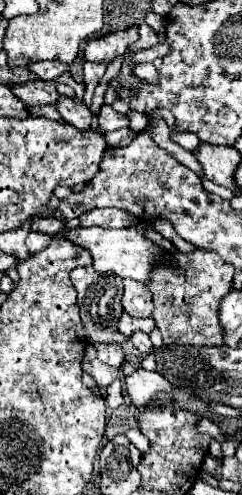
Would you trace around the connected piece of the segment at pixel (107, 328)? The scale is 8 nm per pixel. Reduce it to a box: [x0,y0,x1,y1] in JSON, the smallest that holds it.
[71,267,129,345]

